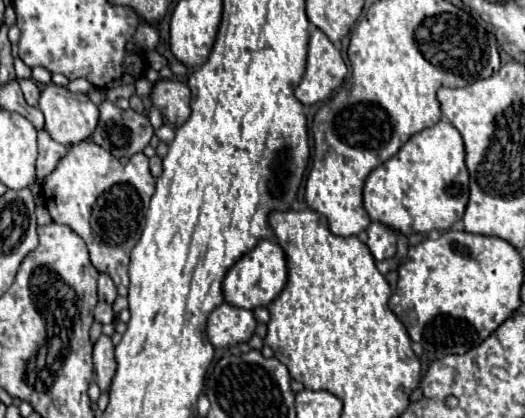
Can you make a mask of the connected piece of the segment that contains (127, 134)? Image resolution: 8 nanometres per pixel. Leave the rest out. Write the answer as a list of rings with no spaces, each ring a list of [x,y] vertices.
[[[110,101],[100,105],[100,121],[92,135],[94,143],[114,157],[132,157],[140,153],[152,139],[154,129],[148,117],[128,109],[122,111]]]

